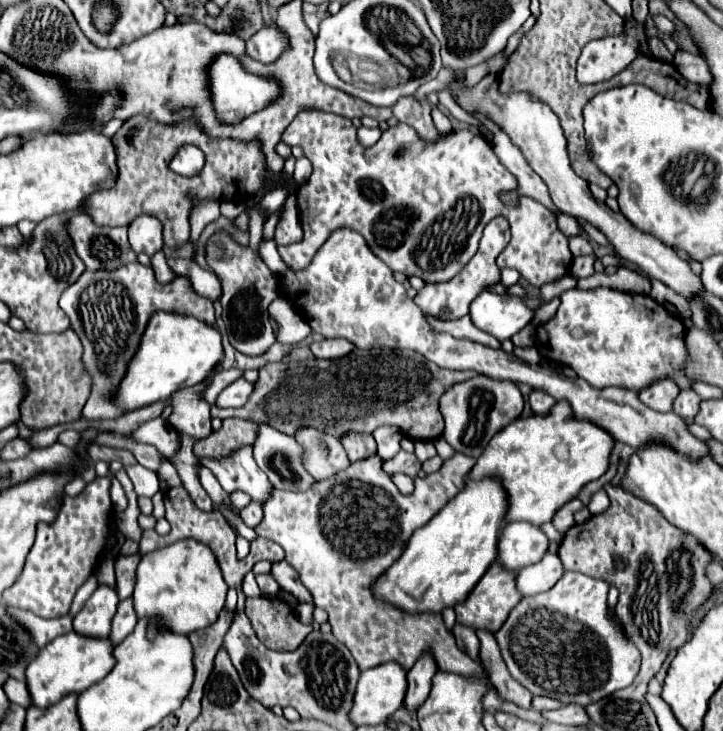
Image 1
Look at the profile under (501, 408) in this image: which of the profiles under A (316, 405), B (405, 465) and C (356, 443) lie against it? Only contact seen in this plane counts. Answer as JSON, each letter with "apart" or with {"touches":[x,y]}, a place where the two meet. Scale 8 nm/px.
{"A":{"touches":[442,395]},"B":"apart","C":"apart"}

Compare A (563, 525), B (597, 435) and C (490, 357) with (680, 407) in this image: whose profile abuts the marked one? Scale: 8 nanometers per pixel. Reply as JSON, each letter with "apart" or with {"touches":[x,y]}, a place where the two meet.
{"A":"apart","B":"apart","C":{"touches":[680,416]}}

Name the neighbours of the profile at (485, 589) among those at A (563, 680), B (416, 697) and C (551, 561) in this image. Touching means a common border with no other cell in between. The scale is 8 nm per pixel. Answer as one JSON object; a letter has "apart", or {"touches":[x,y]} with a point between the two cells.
{"A":{"touches":[508,616]},"B":"apart","C":{"touches":[516,586]}}

